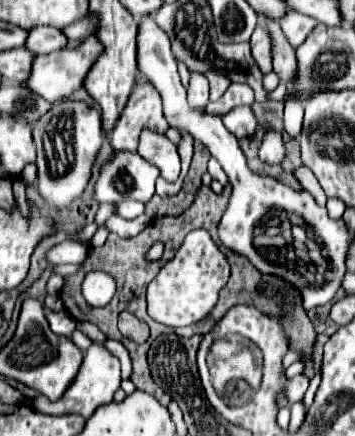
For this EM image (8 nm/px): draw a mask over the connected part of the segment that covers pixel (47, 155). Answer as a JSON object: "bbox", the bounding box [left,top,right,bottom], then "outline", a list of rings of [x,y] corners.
{"bbox":[32,100,102,208],"outline":[[[80,100],[56,102],[32,128],[32,138],[36,144],[36,166],[38,166],[38,190],[56,208],[70,204],[78,198],[88,182],[90,166],[102,144],[102,124],[100,112]]]}

